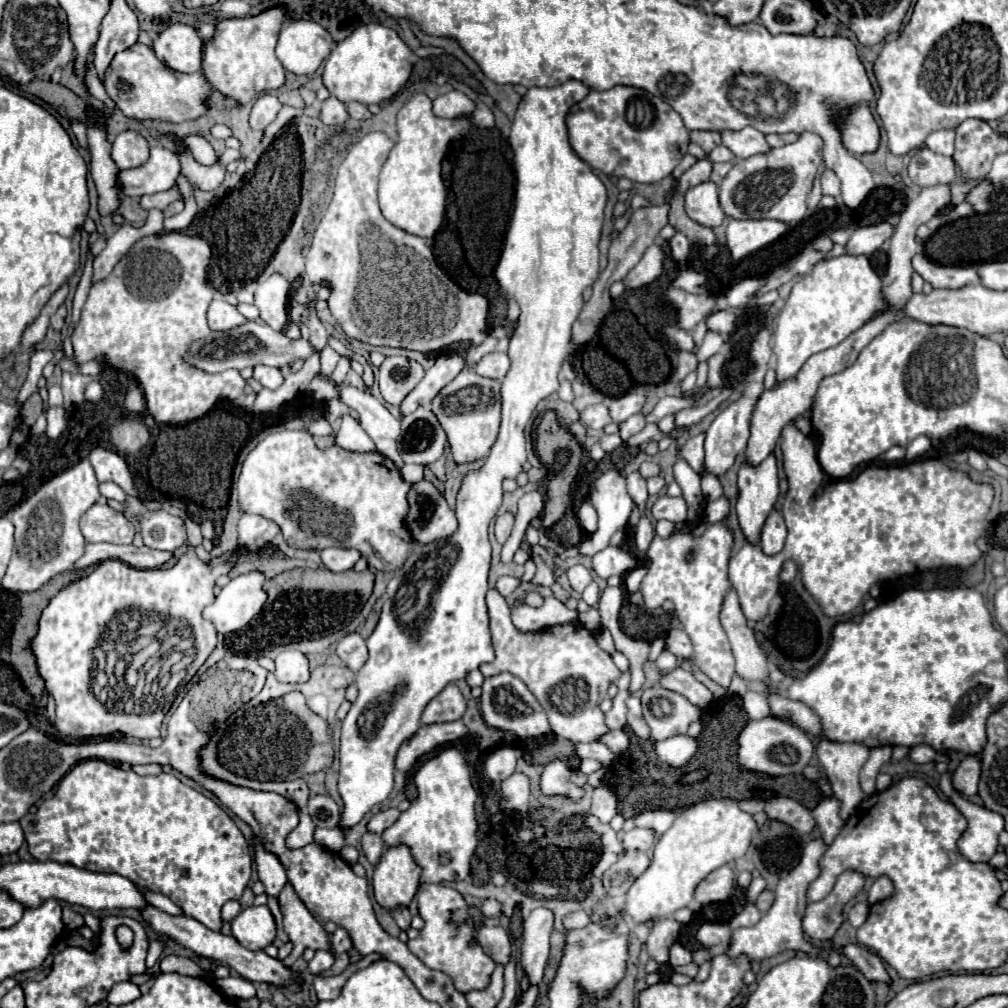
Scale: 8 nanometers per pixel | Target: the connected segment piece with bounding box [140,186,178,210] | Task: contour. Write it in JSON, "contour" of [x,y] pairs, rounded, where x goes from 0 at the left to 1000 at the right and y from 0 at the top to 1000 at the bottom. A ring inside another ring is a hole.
{"contour":[[[173,185],[171,188],[165,188],[165,190],[157,190],[157,192],[151,192],[151,194],[141,194],[139,202],[141,206],[149,208],[149,206],[159,206],[163,208],[167,202],[171,202],[173,198],[177,198],[177,187]]]}

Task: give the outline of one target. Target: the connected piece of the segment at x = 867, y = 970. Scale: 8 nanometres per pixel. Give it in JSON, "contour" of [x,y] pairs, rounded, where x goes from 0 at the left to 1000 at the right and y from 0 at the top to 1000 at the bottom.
{"contour":[[[841,937],[837,938],[837,946],[845,952],[845,956],[865,974],[879,974],[883,976],[883,968],[879,964],[879,958],[877,954],[863,942],[851,938],[851,937]]]}

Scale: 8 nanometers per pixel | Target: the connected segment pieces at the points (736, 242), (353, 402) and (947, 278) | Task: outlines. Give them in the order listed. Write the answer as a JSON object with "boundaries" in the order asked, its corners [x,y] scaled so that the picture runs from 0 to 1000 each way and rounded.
{"boundaries":[[[[724,218],[720,224],[720,244],[728,258],[736,258],[780,230],[782,224],[772,218]]],[[[331,381],[331,385],[339,393],[341,401],[355,409],[357,423],[371,437],[373,446],[385,452],[395,464],[399,464],[401,458],[393,446],[393,437],[397,433],[397,415],[389,413],[369,391],[361,387],[355,387],[351,383],[337,383],[337,381]]],[[[915,250],[905,256],[905,264],[927,286],[954,286],[972,280],[964,264],[933,264],[919,256]]]]}

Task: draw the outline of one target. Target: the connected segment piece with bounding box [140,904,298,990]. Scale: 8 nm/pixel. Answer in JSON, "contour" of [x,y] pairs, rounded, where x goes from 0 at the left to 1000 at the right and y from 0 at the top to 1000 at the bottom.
{"contour":[[[147,897],[147,901],[139,901],[139,907],[141,907],[141,913],[147,915],[151,919],[151,923],[157,927],[157,929],[167,929],[171,931],[175,937],[183,938],[183,940],[188,940],[192,946],[196,948],[204,948],[204,950],[210,950],[210,952],[216,952],[220,956],[224,956],[226,960],[234,962],[240,970],[248,972],[248,974],[270,974],[270,976],[276,976],[276,978],[282,978],[286,982],[296,982],[294,976],[290,976],[290,972],[296,970],[296,966],[292,966],[288,960],[282,960],[278,952],[274,950],[268,950],[266,946],[262,946],[260,942],[252,944],[252,942],[246,942],[242,938],[238,938],[238,935],[232,931],[232,929],[222,929],[218,925],[212,925],[208,921],[204,921],[202,917],[198,917],[194,911],[188,911],[185,907],[179,907],[179,909],[167,909],[165,905],[159,905],[157,901],[153,901],[151,897]]]}

